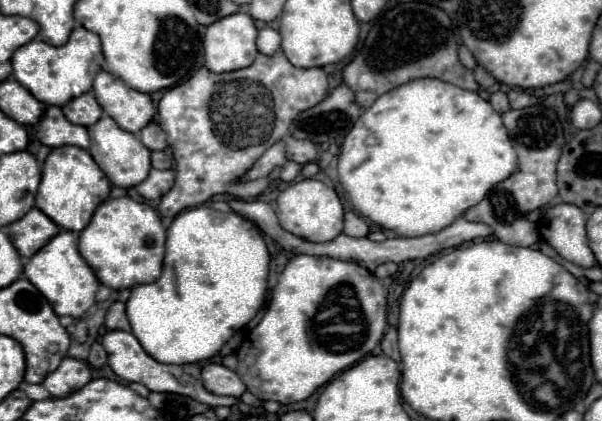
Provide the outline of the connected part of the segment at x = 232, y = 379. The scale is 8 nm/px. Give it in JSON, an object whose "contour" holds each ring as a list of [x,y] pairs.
{"contour":[[[205,363],[201,371],[201,381],[207,391],[215,395],[231,395],[231,397],[241,397],[245,391],[245,385],[237,377],[235,371],[223,367],[221,363]]]}

